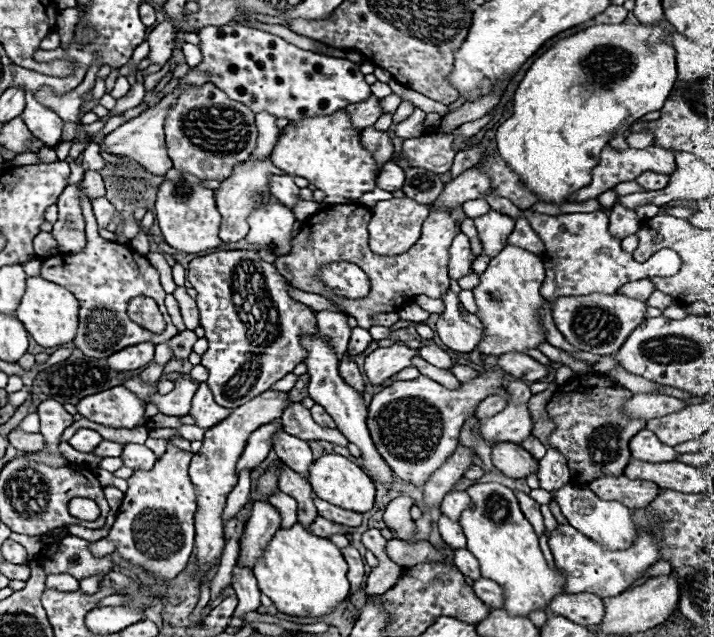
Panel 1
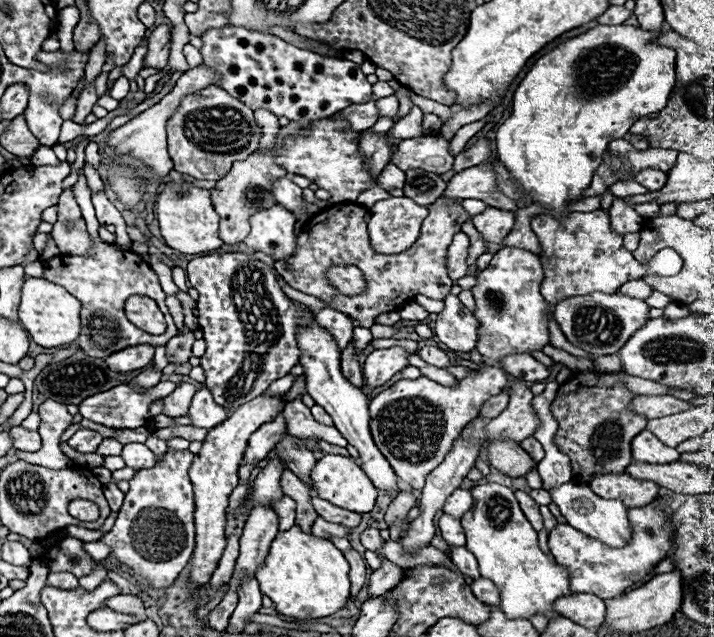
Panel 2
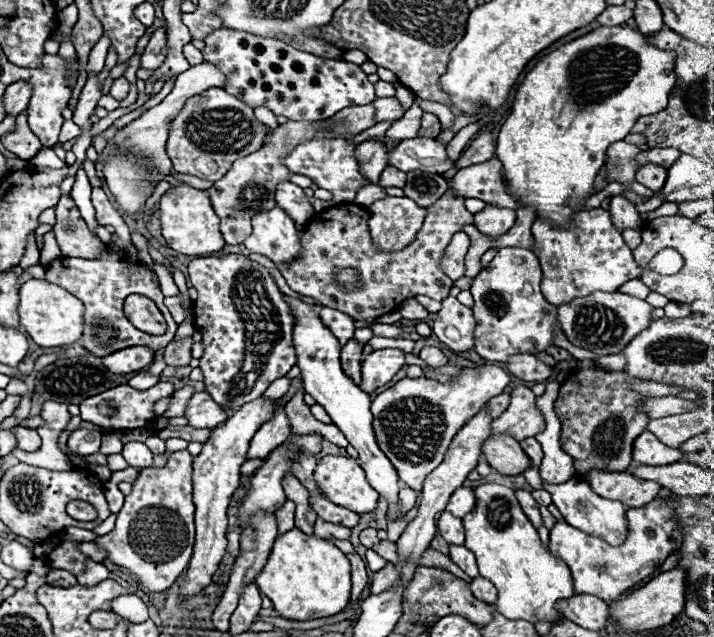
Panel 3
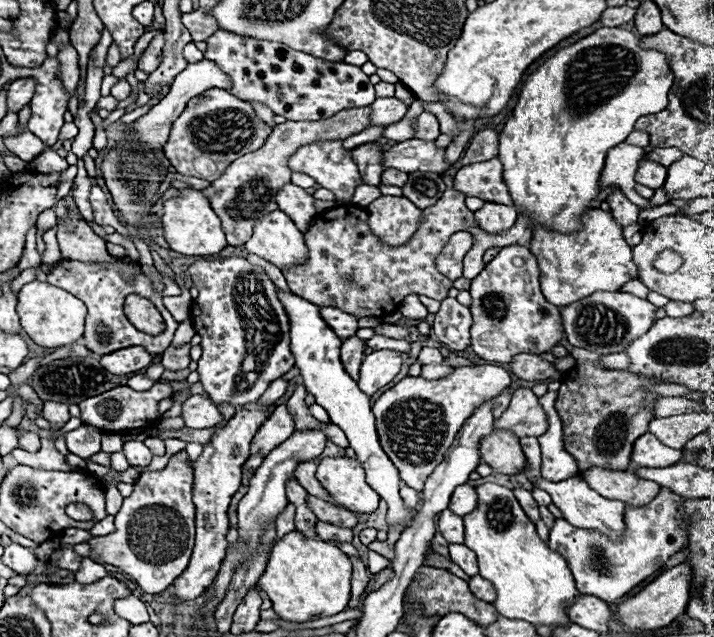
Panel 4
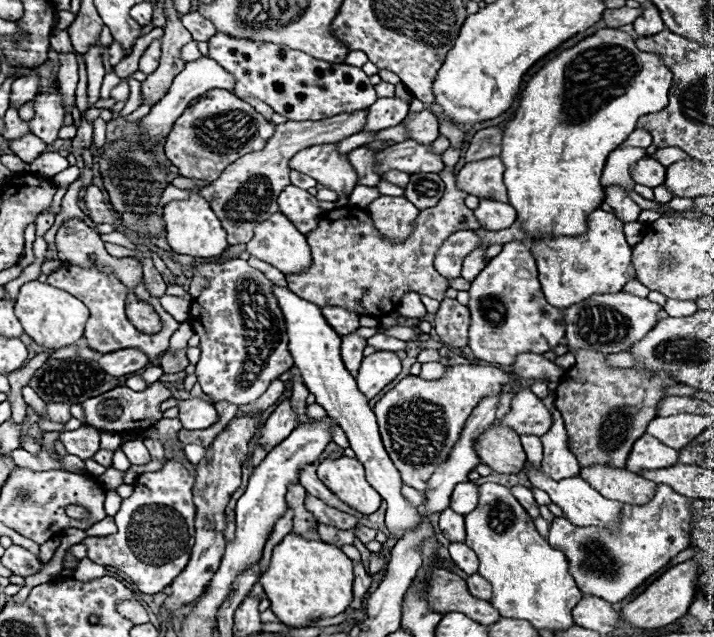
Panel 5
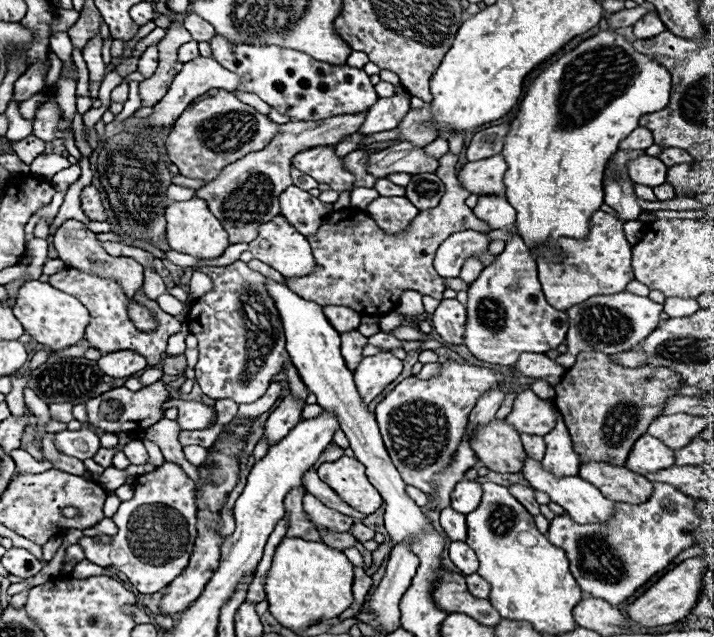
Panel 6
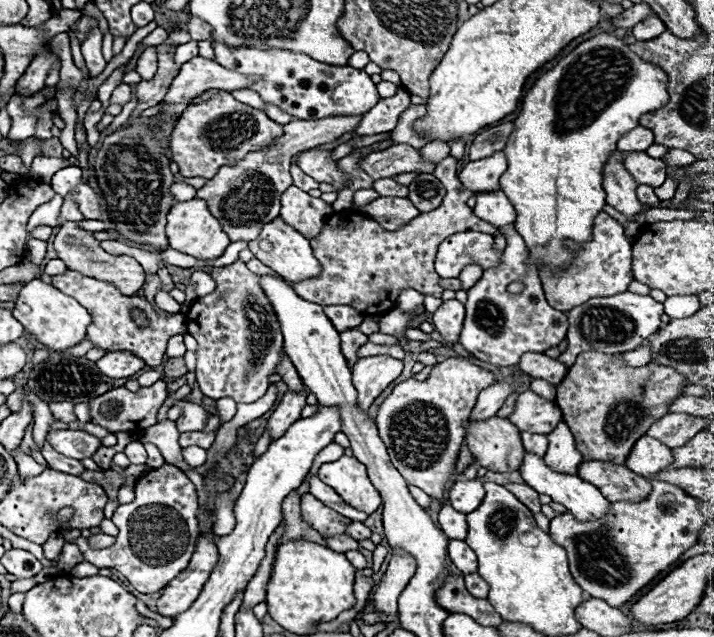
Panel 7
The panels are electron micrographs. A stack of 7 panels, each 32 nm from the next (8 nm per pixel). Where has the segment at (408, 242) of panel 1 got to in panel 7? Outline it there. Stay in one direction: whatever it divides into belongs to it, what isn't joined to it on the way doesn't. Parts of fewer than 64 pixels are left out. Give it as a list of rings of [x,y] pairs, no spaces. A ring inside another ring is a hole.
[[[384,196],[376,198],[364,208],[358,208],[358,212],[368,214],[384,230],[390,232],[402,228],[420,213],[408,198],[384,198]]]

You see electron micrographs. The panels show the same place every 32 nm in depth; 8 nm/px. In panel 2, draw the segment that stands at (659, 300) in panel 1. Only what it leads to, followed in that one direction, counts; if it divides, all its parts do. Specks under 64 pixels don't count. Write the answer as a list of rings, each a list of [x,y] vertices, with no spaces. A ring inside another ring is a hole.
[[[656,292],[656,294],[652,294],[648,300],[646,300],[646,304],[650,306],[650,308],[666,308],[668,304],[672,304],[674,300],[672,298],[668,298],[668,296],[664,296],[662,292]]]

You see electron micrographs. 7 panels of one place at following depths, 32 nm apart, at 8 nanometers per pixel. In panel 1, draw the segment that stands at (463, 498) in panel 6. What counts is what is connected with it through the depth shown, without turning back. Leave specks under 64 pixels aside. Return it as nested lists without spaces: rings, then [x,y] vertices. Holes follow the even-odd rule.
[[[450,492],[450,496],[446,496],[442,500],[440,512],[442,516],[450,518],[450,520],[458,520],[458,516],[462,514],[462,510],[470,504],[470,498],[466,492]]]

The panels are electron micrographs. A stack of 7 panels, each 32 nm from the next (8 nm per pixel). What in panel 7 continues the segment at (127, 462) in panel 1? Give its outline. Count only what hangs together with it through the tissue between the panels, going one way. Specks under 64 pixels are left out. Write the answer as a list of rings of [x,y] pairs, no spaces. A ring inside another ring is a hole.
[[[134,440],[124,448],[124,454],[130,458],[132,464],[146,464],[146,450],[142,446],[142,442]]]

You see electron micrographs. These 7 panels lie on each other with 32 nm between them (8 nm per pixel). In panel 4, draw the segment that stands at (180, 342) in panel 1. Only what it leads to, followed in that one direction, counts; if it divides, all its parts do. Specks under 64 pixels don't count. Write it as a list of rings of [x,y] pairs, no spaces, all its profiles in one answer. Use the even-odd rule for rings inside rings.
[[[190,342],[182,344],[182,346],[168,346],[164,352],[162,352],[162,364],[168,368],[168,370],[182,370],[182,368],[188,368],[190,364]]]

